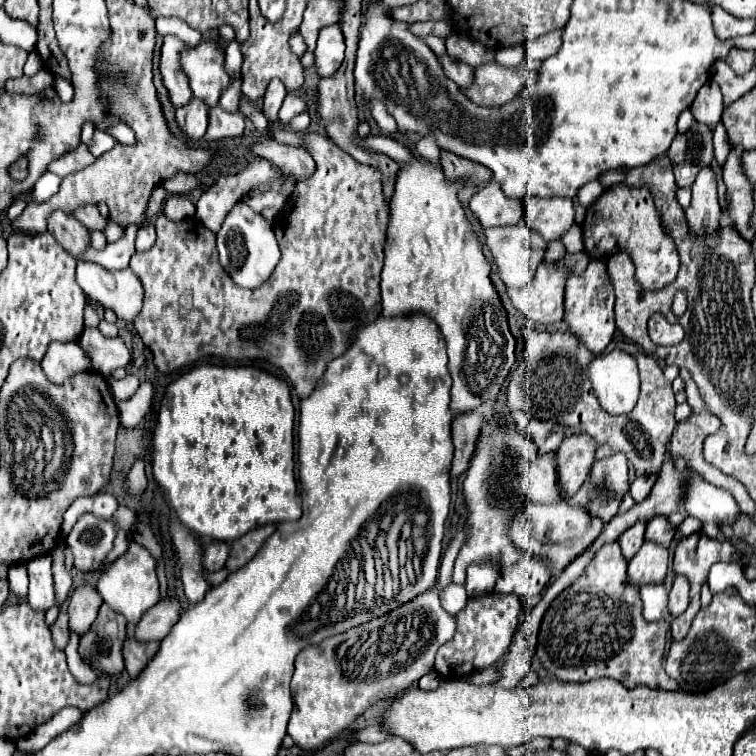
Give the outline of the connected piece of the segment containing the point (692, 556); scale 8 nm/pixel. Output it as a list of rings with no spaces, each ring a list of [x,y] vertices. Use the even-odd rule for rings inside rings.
[[[694,531],[692,535],[688,535],[688,537],[684,537],[682,541],[678,541],[676,551],[674,551],[674,565],[672,565],[672,567],[674,567],[674,571],[676,571],[678,575],[684,575],[684,577],[690,581],[690,605],[688,605],[686,613],[674,617],[674,621],[672,621],[672,637],[674,637],[676,641],[682,639],[682,637],[688,633],[690,623],[692,623],[692,617],[698,613],[700,589],[702,589],[702,585],[704,585],[706,579],[708,579],[710,567],[712,567],[714,563],[718,563],[718,561],[730,561],[730,563],[740,563],[740,565],[742,565],[740,559],[742,559],[742,555],[736,551],[736,545],[734,545],[734,543],[708,539],[702,531]]]

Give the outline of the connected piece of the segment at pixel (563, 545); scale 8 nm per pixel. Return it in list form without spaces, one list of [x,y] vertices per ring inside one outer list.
[[[528,503],[522,513],[516,515],[510,527],[512,543],[526,555],[536,555],[546,559],[552,575],[558,575],[574,557],[578,557],[602,531],[602,521],[598,517],[590,517],[586,509],[572,507],[568,503],[558,505],[534,505]]]

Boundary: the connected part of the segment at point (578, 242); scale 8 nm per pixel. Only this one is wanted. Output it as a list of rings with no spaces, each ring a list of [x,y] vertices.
[[[574,225],[570,227],[570,231],[566,231],[562,235],[562,243],[566,245],[566,251],[574,253],[574,251],[584,251],[584,245],[582,245],[582,229],[580,225]]]

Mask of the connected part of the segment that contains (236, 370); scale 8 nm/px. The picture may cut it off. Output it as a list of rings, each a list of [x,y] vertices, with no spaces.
[[[196,365],[192,371],[182,373],[176,377],[168,387],[160,403],[160,413],[158,413],[158,423],[154,427],[154,437],[152,437],[152,475],[158,487],[164,493],[164,499],[168,507],[176,513],[176,517],[182,521],[184,527],[188,527],[192,533],[198,537],[212,537],[216,541],[234,541],[246,535],[248,531],[268,525],[268,523],[282,523],[282,521],[298,521],[302,515],[302,509],[296,501],[296,481],[294,481],[294,407],[290,401],[290,389],[284,379],[278,379],[262,369],[252,366],[217,366],[217,365]]]

